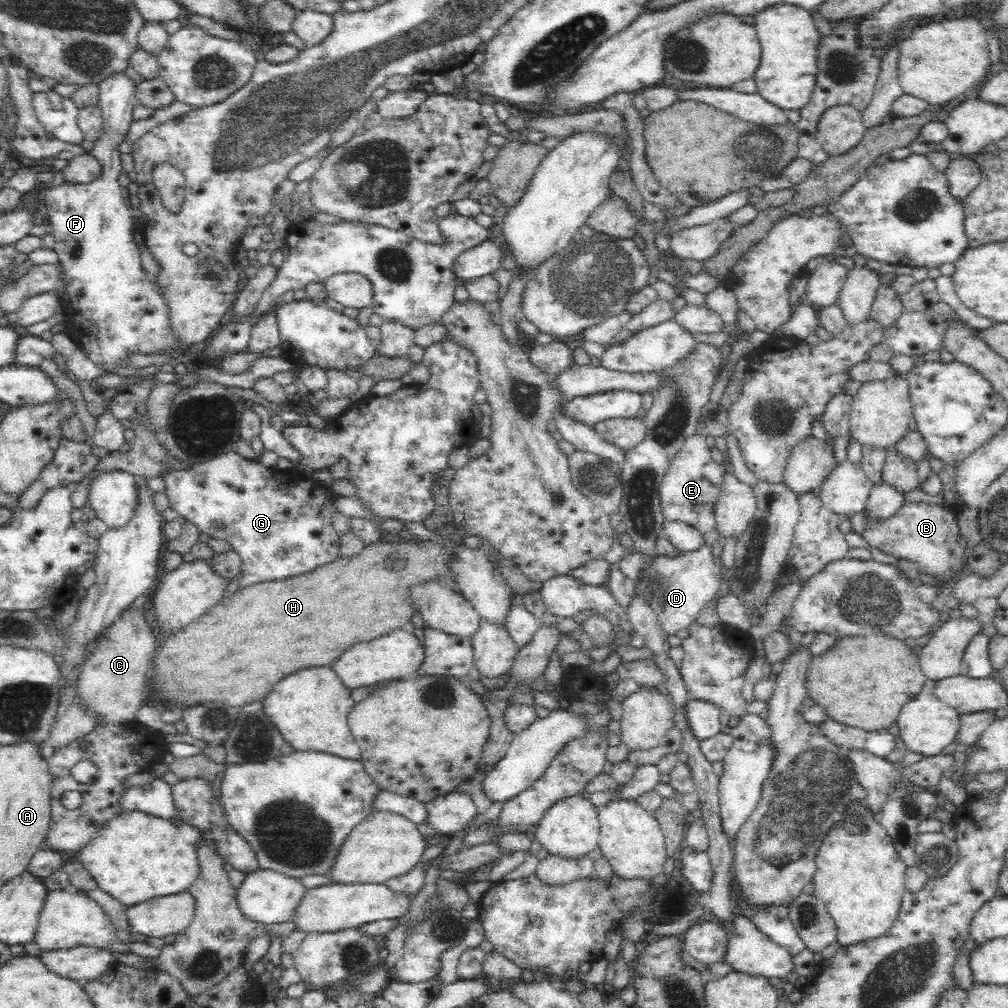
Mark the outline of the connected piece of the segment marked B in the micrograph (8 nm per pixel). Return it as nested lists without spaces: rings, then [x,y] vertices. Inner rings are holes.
[[[908,502],[888,518],[868,517],[862,536],[870,548],[879,548],[899,561],[908,560],[918,566],[919,573],[936,576],[947,582],[960,570],[964,542],[958,527],[958,507],[925,502]]]

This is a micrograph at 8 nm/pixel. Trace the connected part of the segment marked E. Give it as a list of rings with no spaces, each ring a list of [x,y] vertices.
[[[688,436],[682,448],[668,460],[668,468],[664,471],[658,488],[664,523],[668,520],[682,521],[694,526],[702,534],[716,529],[713,506],[725,471],[720,464],[712,460],[710,450],[706,437]]]

